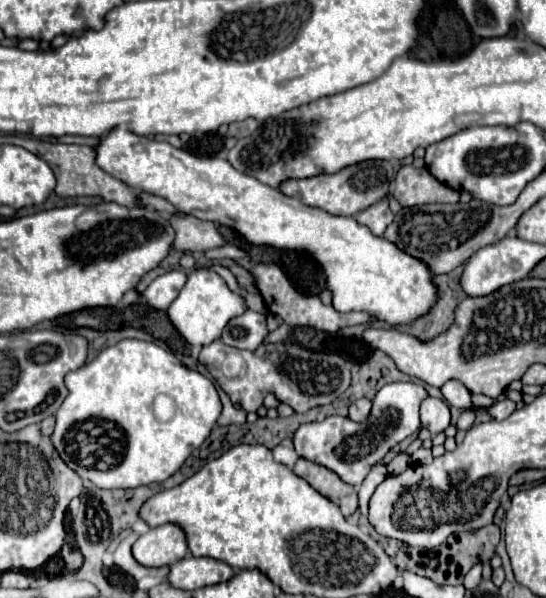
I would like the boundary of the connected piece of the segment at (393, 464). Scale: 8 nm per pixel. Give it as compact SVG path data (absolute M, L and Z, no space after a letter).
M398 453L398 455L388 463L388 473L390 473L390 475L398 475L398 473L402 473L408 465L410 465L410 455Z

